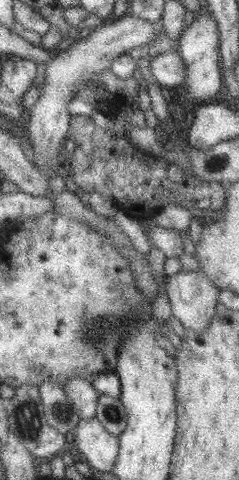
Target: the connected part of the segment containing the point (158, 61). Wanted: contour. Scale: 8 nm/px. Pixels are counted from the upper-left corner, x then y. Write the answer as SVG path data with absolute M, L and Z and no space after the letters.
M176 50L166 51L150 59L151 74L161 87L174 88L185 81L185 64L181 54Z

